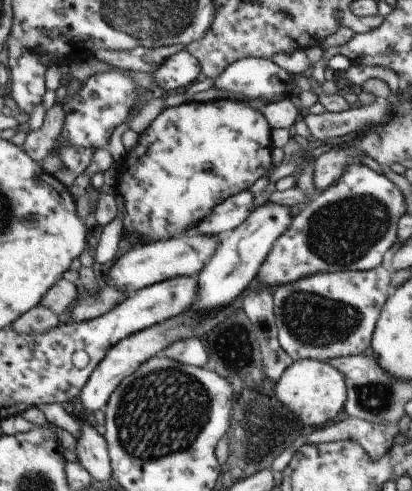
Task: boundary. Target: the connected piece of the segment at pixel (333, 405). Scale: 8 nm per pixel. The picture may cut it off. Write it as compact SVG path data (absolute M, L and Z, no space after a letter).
M298 360L287 368L277 382L277 398L291 408L305 426L322 426L330 424L346 410L348 400L347 382L345 376L331 366L329 361Z

